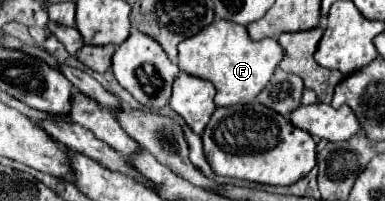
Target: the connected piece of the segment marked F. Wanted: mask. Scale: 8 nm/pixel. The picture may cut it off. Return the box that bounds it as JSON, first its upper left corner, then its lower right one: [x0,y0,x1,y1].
[178,21,282,105]

